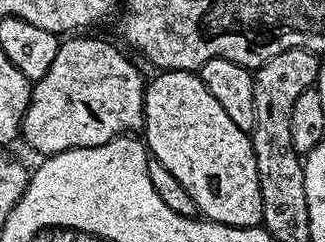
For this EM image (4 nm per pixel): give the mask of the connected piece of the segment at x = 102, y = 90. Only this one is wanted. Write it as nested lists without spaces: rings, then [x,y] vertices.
[[[75,35],[60,44],[57,59],[53,59],[49,71],[45,71],[40,81],[34,82],[31,90],[31,102],[23,116],[21,137],[22,140],[27,140],[29,148],[43,153],[39,155],[97,147],[109,143],[114,137],[142,130],[145,77],[139,74],[138,67],[117,46],[110,45],[99,37],[83,36],[87,35]]]

